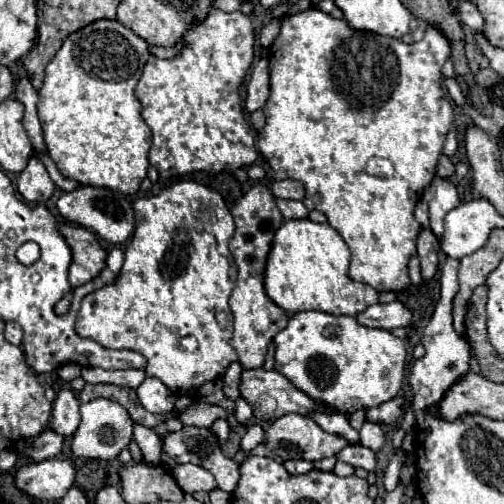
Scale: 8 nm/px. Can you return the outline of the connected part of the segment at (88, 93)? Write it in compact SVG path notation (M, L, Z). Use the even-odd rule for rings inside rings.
M116 19L94 21L64 39L60 51L48 63L42 89L38 91L38 119L42 123L44 143L48 147L48 155L64 177L74 179L80 185L106 187L124 195L134 195L140 189L148 171L152 131L140 115L142 105L134 97L134 87L142 75L148 55L148 43Z

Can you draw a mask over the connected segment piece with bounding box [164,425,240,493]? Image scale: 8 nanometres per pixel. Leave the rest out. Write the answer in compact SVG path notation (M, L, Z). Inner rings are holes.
M182 427L180 431L164 435L164 453L180 463L194 463L210 471L220 489L232 493L238 483L238 463L228 459L216 435L210 429L200 427Z

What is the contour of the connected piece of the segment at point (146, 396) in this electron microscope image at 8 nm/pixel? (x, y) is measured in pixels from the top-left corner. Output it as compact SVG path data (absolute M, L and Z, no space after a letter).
M146 377L136 393L144 409L154 415L164 415L174 409L174 393L156 377Z

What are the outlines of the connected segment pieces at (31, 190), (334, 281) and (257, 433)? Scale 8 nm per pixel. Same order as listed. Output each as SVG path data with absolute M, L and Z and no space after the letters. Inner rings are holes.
M30 157L28 167L18 177L18 191L26 201L44 203L54 193L54 183L38 157Z
M292 219L284 221L282 227L274 233L272 247L266 259L266 271L264 271L264 289L266 295L282 307L286 313L294 315L300 311L324 311L330 315L358 315L366 307L378 303L378 291L366 283L356 283L348 277L348 263L350 263L350 251L344 243L344 239L338 235L336 229L332 229L328 223L314 223L310 219Z
M250 425L248 427L248 431L246 431L246 435L242 437L242 441L240 441L240 449L242 451L252 451L258 443L262 443L264 441L264 431L262 431L262 427L260 425Z

